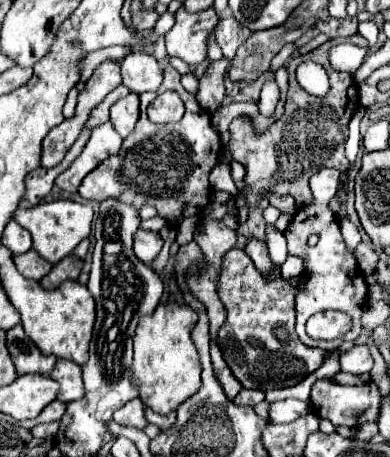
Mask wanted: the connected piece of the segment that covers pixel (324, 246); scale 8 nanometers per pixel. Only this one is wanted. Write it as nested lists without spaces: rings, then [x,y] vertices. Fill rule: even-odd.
[[[322,169],[318,171],[312,179],[310,179],[310,191],[314,195],[314,203],[308,207],[298,209],[298,213],[292,217],[288,229],[284,231],[284,237],[288,241],[288,255],[296,255],[304,261],[306,265],[306,275],[310,279],[304,279],[302,283],[298,283],[298,293],[296,293],[296,333],[300,337],[300,341],[304,341],[310,347],[320,347],[324,351],[332,351],[336,349],[340,343],[344,341],[354,341],[360,335],[360,317],[362,317],[362,303],[366,303],[368,297],[368,285],[366,279],[358,277],[358,269],[356,269],[356,257],[350,253],[350,249],[346,247],[342,233],[340,233],[340,225],[338,225],[338,217],[334,217],[334,213],[328,209],[328,201],[336,195],[338,189],[338,173],[334,169]],[[326,309],[336,309],[336,311],[344,311],[352,317],[352,331],[346,333],[344,337],[331,341],[310,339],[306,335],[306,321],[308,317],[312,317],[318,311],[326,311]]]

